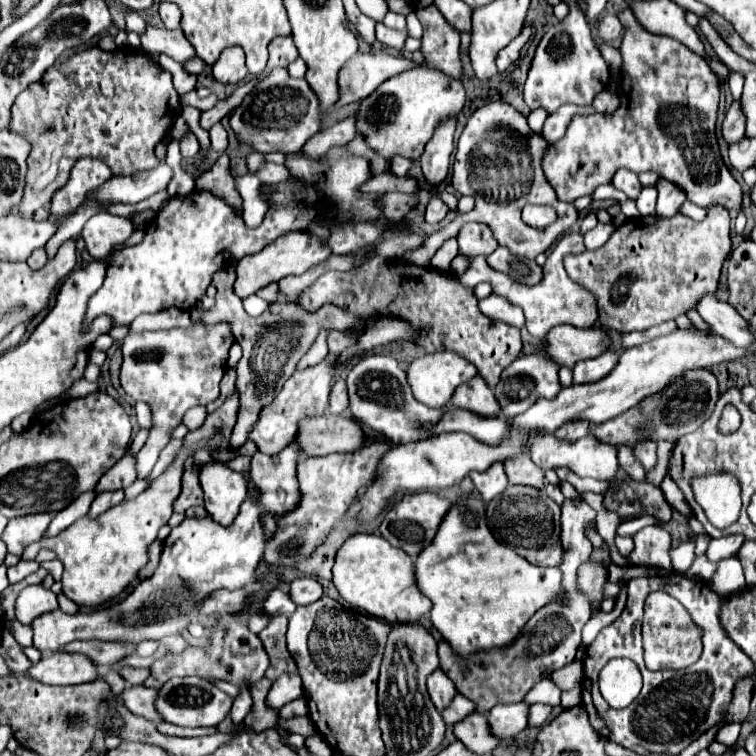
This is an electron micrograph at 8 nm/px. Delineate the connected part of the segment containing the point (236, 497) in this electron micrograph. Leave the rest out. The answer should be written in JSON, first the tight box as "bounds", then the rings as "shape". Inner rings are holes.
{"bounds":[199,461,247,525],"shape":[[[209,461],[199,469],[201,489],[205,493],[205,509],[213,521],[229,525],[239,513],[239,505],[247,497],[245,479],[231,467]]]}

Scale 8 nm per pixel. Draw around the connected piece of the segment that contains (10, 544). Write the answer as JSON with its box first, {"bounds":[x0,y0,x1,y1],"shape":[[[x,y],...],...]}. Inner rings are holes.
{"bounds":[1,513,51,555],"shape":[[[33,513],[29,517],[11,519],[1,535],[1,541],[5,541],[9,553],[21,555],[27,545],[43,537],[43,531],[47,529],[49,521],[51,521],[49,513]]]}

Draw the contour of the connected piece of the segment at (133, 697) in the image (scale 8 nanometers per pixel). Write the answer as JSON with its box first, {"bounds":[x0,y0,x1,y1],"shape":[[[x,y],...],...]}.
{"bounds":[121,685,161,721],"shape":[[[137,685],[137,687],[127,687],[127,689],[121,693],[121,701],[123,701],[123,705],[125,705],[131,713],[141,715],[141,717],[151,719],[151,721],[161,721],[161,717],[155,713],[155,707],[153,707],[155,695],[157,695],[155,689]]]}

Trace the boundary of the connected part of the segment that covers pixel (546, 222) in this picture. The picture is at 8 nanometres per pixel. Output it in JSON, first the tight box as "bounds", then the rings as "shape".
{"bounds":[523,205,557,229],"shape":[[[526,205],[523,208],[523,221],[535,229],[545,229],[556,221],[557,215],[551,207]]]}

